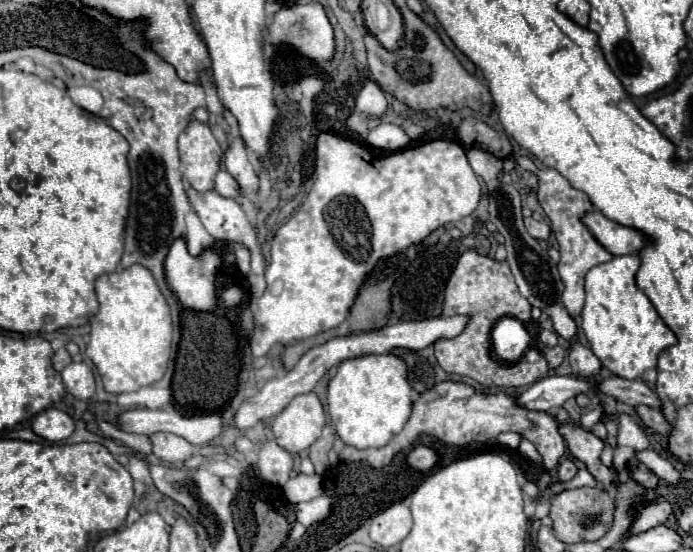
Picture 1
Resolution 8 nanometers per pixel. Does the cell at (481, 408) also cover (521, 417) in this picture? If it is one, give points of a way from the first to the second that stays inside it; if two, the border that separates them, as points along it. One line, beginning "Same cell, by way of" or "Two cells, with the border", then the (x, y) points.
Same cell, by way of (520, 416)

